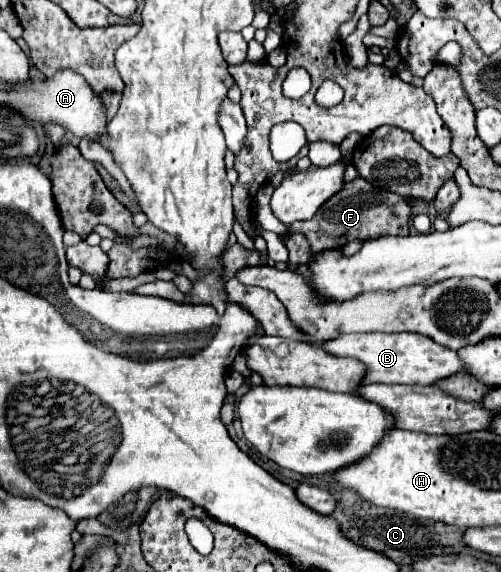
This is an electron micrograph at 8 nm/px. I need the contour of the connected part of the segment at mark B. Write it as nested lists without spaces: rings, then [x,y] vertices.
[[[369,332],[369,334],[343,334],[335,340],[323,342],[323,350],[333,356],[355,358],[365,364],[363,384],[435,384],[441,378],[447,378],[455,372],[463,370],[463,362],[459,362],[457,352],[433,342],[429,336],[415,332]]]

